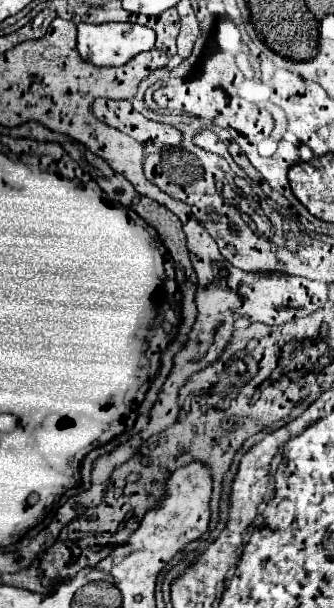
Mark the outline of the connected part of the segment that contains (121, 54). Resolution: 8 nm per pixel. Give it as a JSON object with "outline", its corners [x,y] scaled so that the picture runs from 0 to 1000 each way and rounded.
{"outline":[[[311,38],[311,41],[234,41],[234,87],[251,100],[287,107],[287,110],[353,110],[377,100],[401,97],[425,84],[461,81],[467,54],[449,51],[449,44],[401,41],[401,38]]]}

